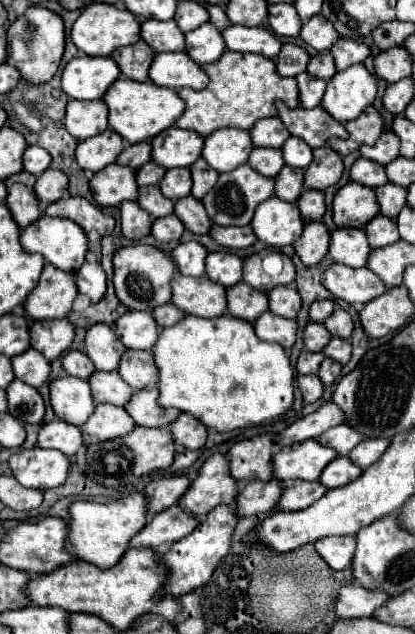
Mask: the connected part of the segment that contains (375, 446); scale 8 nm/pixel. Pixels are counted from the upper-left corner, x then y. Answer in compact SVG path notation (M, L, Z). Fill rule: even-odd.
M377 438L377 440L361 440L361 444L357 444L357 448L351 450L349 458L353 460L353 464L357 464L359 468L367 468L373 462L377 462L381 458L381 454L387 450L389 440L385 438Z

